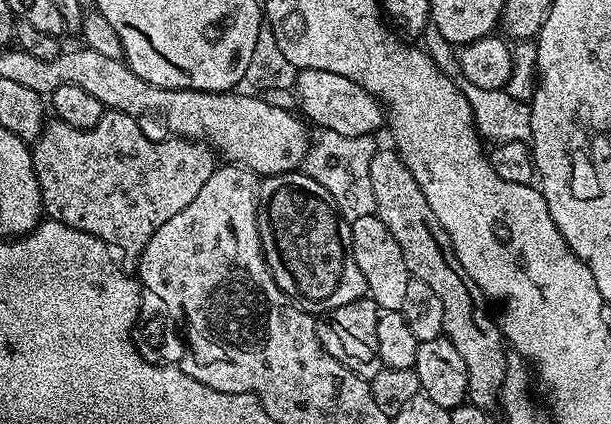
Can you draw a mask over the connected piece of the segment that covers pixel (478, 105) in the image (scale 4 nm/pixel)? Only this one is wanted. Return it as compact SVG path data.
M427 21L421 34L421 45L428 53L431 61L447 76L453 77L456 85L462 86L462 91L469 99L470 109L473 111L475 128L482 138L491 139L493 143L528 142L532 133L532 119L530 104L523 100L514 99L511 93L504 89L486 90L483 87L473 87L465 81L461 71L458 52L449 44L443 35L437 31L437 25Z

